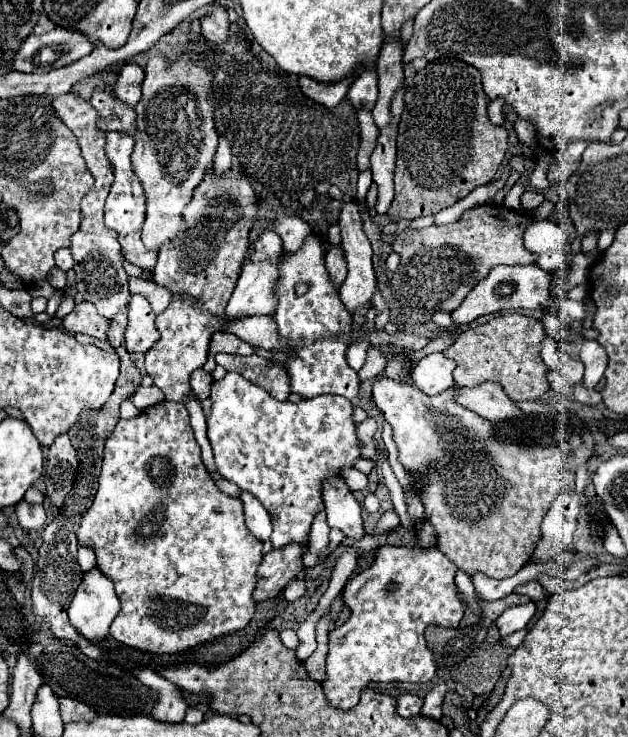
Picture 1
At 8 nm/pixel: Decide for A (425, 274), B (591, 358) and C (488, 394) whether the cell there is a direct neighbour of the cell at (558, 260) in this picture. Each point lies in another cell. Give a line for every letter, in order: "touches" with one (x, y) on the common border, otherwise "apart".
A: touches (525, 246)
B: apart
C: apart

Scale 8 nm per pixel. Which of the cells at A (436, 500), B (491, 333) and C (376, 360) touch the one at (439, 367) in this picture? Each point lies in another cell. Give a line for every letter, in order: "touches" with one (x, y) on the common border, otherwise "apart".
A: touches (429, 394)
B: touches (455, 366)
C: apart

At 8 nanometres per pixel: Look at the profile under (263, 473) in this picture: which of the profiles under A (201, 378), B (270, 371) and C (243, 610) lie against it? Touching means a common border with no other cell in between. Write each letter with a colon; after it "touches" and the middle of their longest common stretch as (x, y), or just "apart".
A: touches (209, 388)
B: touches (257, 385)
C: touches (263, 507)

